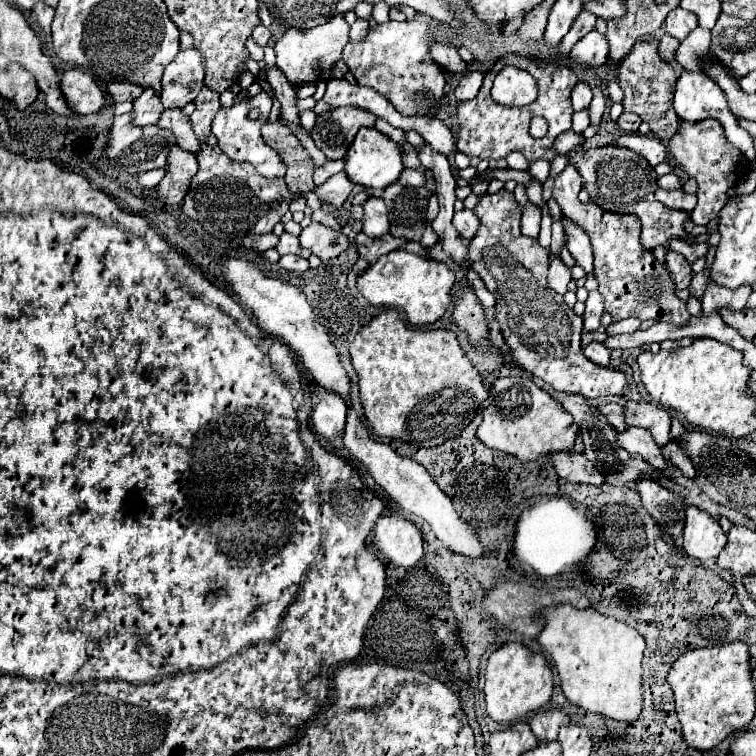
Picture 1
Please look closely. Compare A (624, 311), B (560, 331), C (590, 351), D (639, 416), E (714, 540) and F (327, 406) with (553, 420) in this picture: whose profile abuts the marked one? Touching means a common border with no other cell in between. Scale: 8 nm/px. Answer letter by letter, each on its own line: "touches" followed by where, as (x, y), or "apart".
A: apart
B: touches (528, 373)
C: apart
D: apart
E: apart
F: apart

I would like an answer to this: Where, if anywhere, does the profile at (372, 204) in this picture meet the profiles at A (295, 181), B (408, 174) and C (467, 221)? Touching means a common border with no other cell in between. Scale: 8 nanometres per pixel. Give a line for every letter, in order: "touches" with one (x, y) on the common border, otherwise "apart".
A: apart
B: apart
C: apart

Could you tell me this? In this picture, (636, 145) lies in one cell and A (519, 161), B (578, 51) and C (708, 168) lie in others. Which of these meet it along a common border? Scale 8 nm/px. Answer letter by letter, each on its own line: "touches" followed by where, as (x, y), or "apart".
A: apart
B: apart
C: touches (667, 150)

